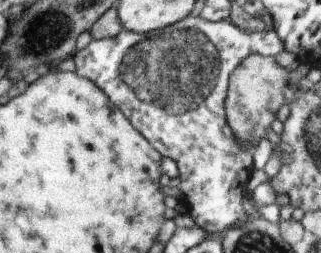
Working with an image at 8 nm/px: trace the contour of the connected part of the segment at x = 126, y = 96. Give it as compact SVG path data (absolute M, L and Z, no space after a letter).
M187 16L164 29L136 33L122 29L114 38L92 39L85 48L73 54L75 73L101 88L112 104L126 117L152 148L173 160L179 172L177 187L186 213L195 225L208 233L219 233L234 222L248 220L242 208L246 180L250 174L250 152L256 146L240 146L224 116L228 78L250 54L274 57L283 51L283 41L273 29L246 31L229 19L208 22L202 16Z

